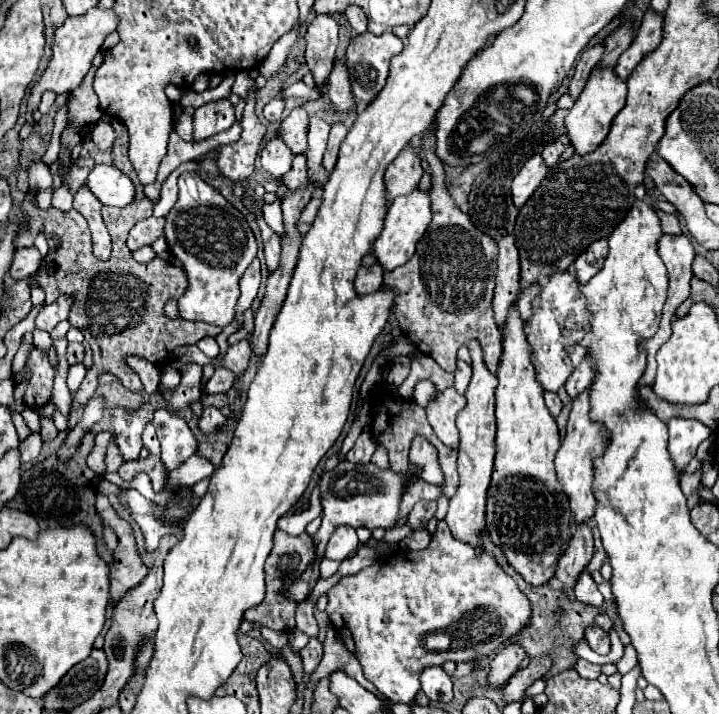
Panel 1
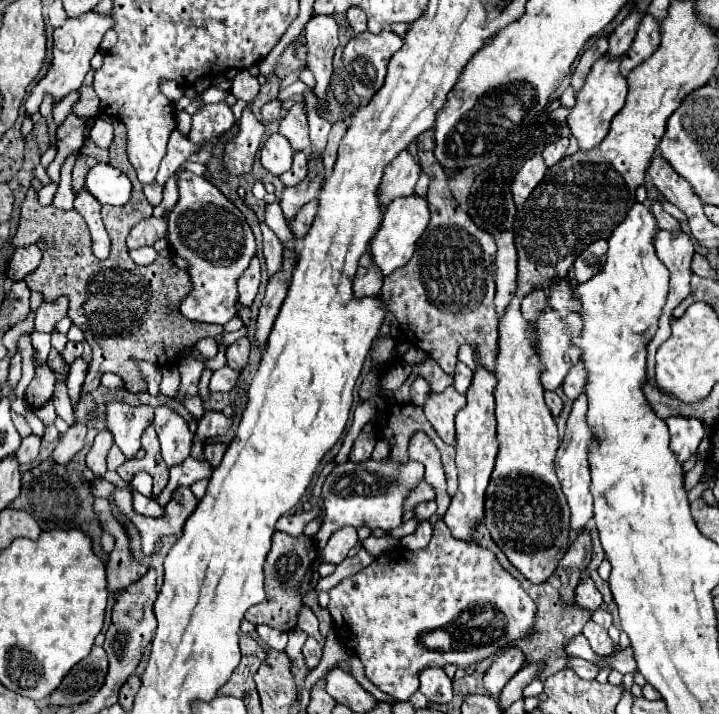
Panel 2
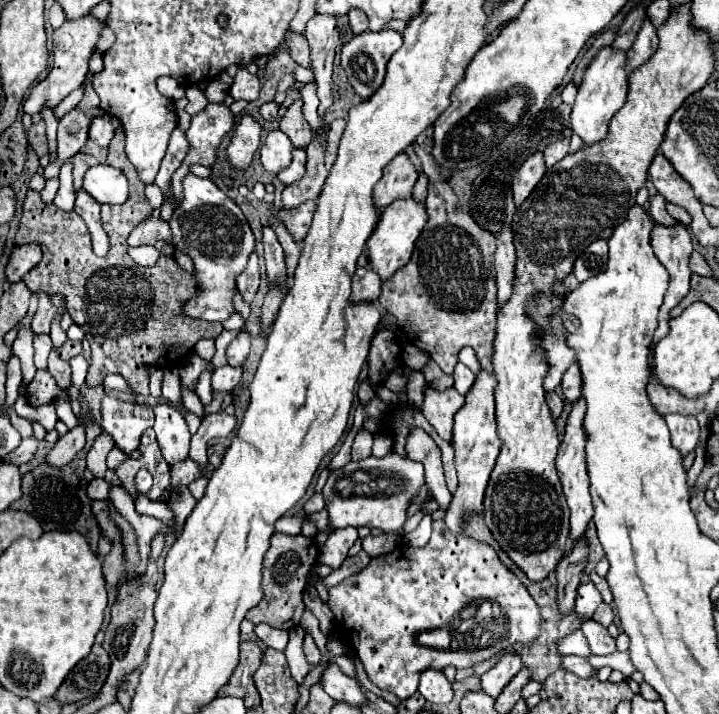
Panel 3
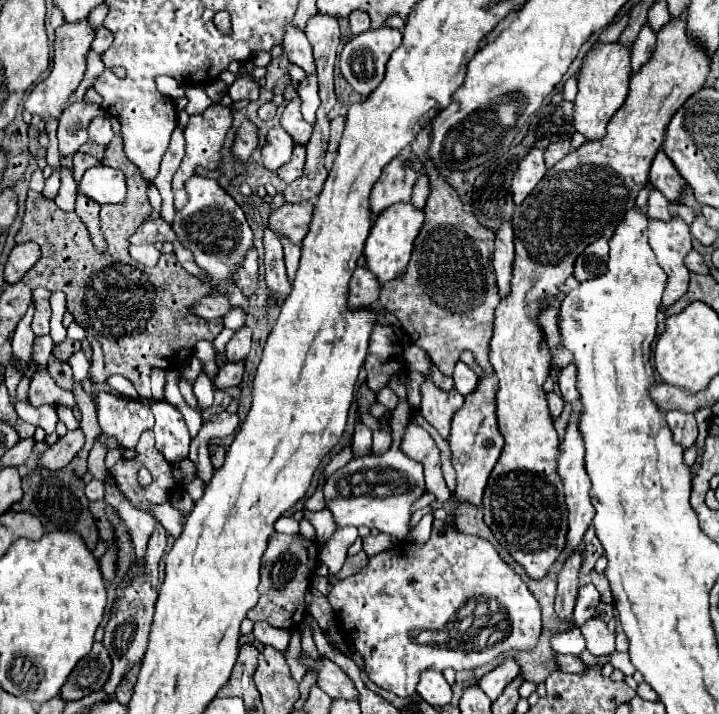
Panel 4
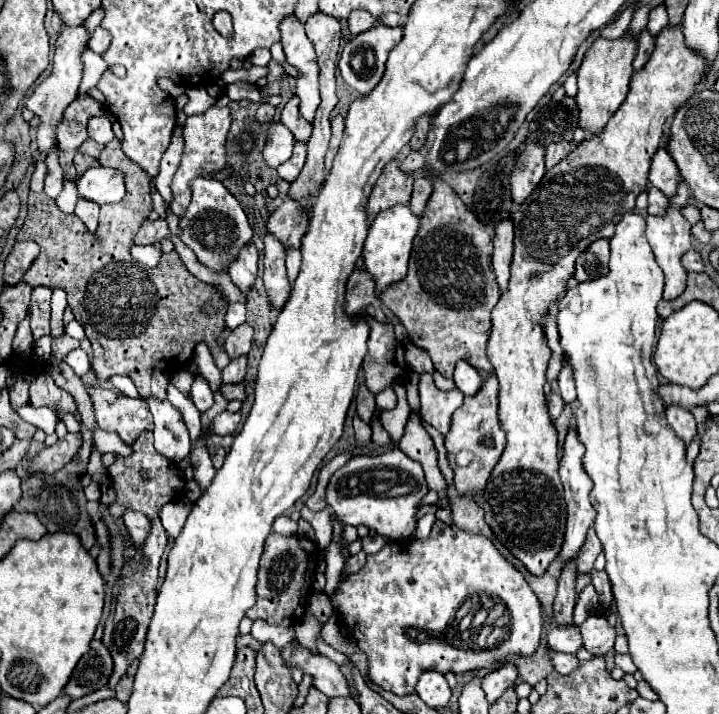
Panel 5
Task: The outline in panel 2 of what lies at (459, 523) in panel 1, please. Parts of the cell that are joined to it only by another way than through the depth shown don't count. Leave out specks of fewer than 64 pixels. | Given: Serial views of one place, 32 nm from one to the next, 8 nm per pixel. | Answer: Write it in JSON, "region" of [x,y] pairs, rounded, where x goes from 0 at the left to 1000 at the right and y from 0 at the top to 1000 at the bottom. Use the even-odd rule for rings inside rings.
{"region":[[[668,510],[662,515],[656,541],[648,549],[648,569],[634,580],[634,655],[637,655],[637,686],[629,695],[626,711],[618,720],[618,731],[634,754],[656,756],[654,745],[662,731],[673,725],[673,689],[682,675],[687,644],[693,636],[690,616],[690,585],[687,585],[687,543],[690,529],[676,521]]]}

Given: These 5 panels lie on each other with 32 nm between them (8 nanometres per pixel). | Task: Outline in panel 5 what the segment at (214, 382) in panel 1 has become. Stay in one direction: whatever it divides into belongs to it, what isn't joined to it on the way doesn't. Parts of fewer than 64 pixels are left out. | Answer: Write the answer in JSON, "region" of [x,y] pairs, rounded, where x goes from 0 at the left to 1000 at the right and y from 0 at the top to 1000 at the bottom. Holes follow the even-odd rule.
{"region":[[[331,499],[323,501],[320,510],[309,518],[309,532],[312,538],[328,538],[339,532],[339,524],[342,524],[342,499]]]}

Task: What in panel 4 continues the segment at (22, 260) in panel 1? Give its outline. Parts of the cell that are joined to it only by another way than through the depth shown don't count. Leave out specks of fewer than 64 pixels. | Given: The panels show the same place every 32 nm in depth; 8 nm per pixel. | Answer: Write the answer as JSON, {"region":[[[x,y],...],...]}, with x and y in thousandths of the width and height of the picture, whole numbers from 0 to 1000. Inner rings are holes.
{"region":[[[33,339],[22,342],[11,359],[8,378],[6,378],[6,392],[11,398],[22,398],[31,392],[31,387],[50,370],[56,359],[56,347],[50,339]]]}

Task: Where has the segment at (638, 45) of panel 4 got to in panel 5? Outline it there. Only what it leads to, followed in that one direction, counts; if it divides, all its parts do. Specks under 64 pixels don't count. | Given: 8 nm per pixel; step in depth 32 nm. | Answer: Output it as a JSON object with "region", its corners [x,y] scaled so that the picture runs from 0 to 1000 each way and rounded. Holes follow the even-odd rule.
{"region":[[[893,42],[890,62],[887,62],[887,76],[882,81],[882,98],[893,98],[896,95],[896,90],[901,87],[904,76],[907,76],[907,70],[910,70],[910,53],[901,45]]]}

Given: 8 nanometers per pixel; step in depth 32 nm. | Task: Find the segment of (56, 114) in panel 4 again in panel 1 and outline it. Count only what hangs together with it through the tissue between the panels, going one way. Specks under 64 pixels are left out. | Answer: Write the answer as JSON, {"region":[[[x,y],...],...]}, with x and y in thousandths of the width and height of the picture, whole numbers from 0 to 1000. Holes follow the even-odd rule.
{"region":[[[128,11],[125,17],[106,22],[106,25],[95,25],[83,39],[78,39],[75,45],[75,62],[72,62],[72,84],[67,87],[64,101],[56,106],[56,112],[45,120],[45,132],[39,137],[39,154],[47,157],[53,154],[56,137],[64,126],[75,129],[75,132],[97,132],[103,123],[111,120],[114,109],[120,106],[120,101],[128,92],[128,81],[136,76],[145,53],[159,45],[164,36],[164,22],[159,22],[159,14],[139,14],[139,11]]]}

